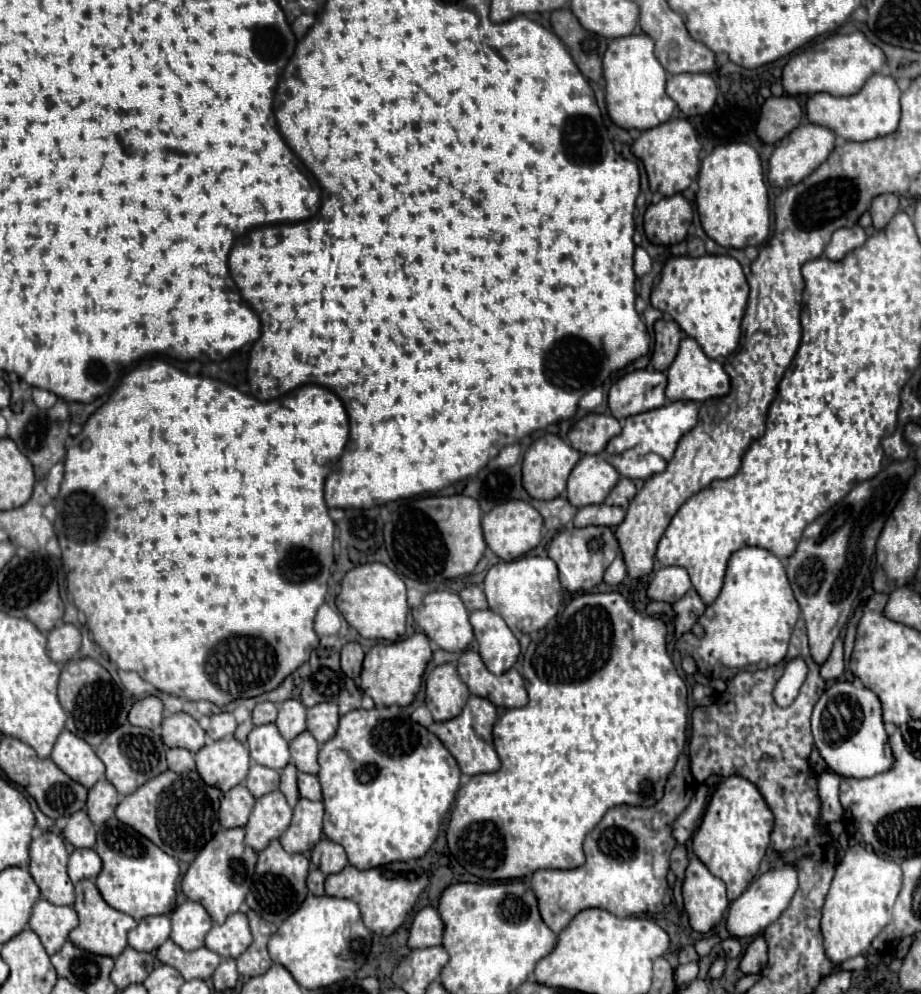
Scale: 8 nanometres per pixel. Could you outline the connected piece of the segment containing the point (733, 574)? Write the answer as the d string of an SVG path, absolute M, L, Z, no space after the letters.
M742 547L728 561L718 599L698 619L704 637L688 631L676 641L676 649L682 657L690 655L704 677L728 681L740 671L756 671L780 663L786 657L788 639L798 617L800 607L790 589L784 563L768 549Z

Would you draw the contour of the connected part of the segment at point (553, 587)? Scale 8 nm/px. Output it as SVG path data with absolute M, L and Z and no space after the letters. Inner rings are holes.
M526 555L514 561L494 565L484 579L484 593L492 611L496 611L514 633L540 631L554 619L564 601L564 589L558 579L558 567L550 557Z

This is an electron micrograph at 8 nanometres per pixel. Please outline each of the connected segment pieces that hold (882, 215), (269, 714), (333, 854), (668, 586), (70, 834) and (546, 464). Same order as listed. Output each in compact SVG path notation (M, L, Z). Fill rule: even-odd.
M886 193L886 195L876 197L870 205L870 215L872 215L874 229L876 231L884 229L896 211L898 211L898 197L896 195Z
M258 703L254 707L252 719L254 719L254 725L268 725L268 723L276 721L276 715L278 715L278 705L274 705L274 703Z
M324 837L312 849L312 865L318 867L324 875L330 875L330 873L342 871L348 865L348 857L346 857L346 851L342 845Z
M662 567L654 573L648 585L648 597L654 601L676 603L690 587L692 583L684 567Z
M78 811L68 819L68 825L64 827L63 838L70 841L74 847L94 847L96 843L96 829L92 821L88 819L86 811Z
M546 433L536 443L530 445L530 449L524 455L522 463L522 485L534 499L556 499L564 489L570 471L580 459L580 451L576 451L570 443L560 439L558 435Z

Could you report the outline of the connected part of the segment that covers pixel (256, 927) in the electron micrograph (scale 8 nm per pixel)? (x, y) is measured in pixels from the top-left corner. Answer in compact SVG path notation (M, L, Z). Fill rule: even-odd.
M250 915L250 927L252 927L252 935L254 935L254 941L252 945L248 947L248 951L242 955L242 959L238 959L238 971L242 977L256 977L256 975L262 975L264 971L268 971L268 967L272 965L272 959L268 955L268 949L266 949L266 943L270 939L270 931L266 933L266 927L268 923L262 921L260 917L254 917Z

